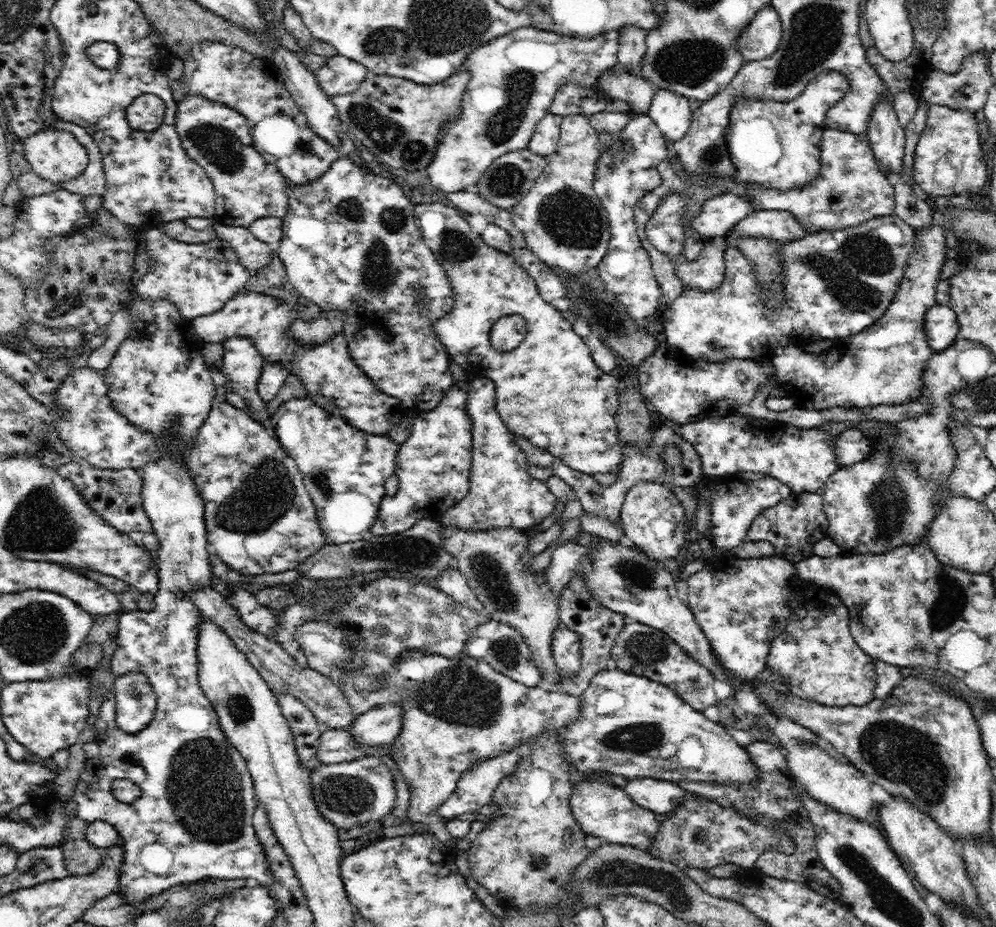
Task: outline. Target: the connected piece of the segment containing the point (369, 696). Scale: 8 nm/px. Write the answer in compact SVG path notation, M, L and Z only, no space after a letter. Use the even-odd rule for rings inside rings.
M326 620L305 622L297 628L295 637L307 657L308 666L312 670L331 677L332 682L338 685L338 689L346 697L348 706L354 709L356 716L385 704L400 703L402 705L402 730L392 743L391 758L409 787L410 807L407 817L412 823L425 824L429 827L429 831L446 845L455 846L457 839L448 832L444 822L434 813L443 804L442 802L446 802L455 792L462 772L474 768L474 764L478 764L480 760L496 758L504 752L510 752L512 748L525 748L530 745L529 740L535 736L541 735L544 731L558 731L567 724L576 722L580 716L579 696L572 696L568 692L560 692L544 685L526 686L494 670L484 660L472 658L466 654L450 658L432 652L412 650L412 652L406 652L394 664L395 672L373 676L359 668L345 669L345 660L355 652L348 637Z

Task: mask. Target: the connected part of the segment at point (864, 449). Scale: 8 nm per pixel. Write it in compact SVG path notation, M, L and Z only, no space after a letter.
M858 427L841 432L834 440L834 457L838 468L856 464L866 459L870 452L870 439Z

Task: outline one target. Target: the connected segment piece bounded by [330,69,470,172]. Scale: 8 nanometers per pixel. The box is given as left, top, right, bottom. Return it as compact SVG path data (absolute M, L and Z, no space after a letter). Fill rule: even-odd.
M458 70L454 75L436 84L416 84L414 81L390 75L374 75L365 78L352 94L330 96L341 122L345 122L355 138L369 149L372 156L380 157L386 166L404 170L426 169L438 148L438 136L448 120L456 120L462 112L462 94L470 80L470 72Z

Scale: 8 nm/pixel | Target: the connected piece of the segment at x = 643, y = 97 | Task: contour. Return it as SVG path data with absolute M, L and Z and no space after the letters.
M614 67L602 71L594 86L597 84L606 96L626 101L634 109L634 114L646 115L654 98L655 92L646 79L626 71L618 73Z

